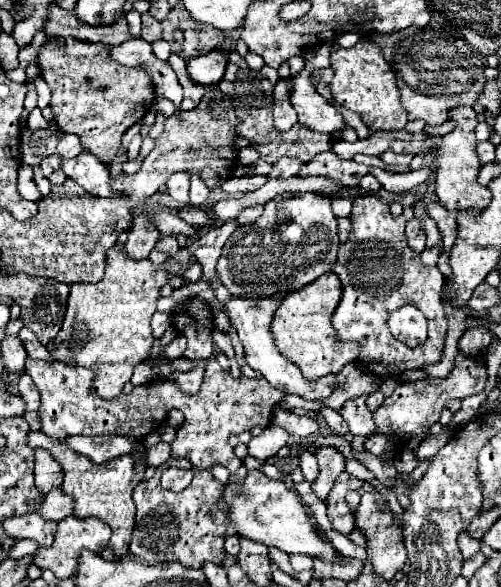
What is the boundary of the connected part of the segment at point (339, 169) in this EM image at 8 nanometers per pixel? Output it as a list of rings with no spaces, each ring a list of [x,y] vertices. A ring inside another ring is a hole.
[[[333,150],[319,152],[311,162],[303,164],[299,176],[325,176],[343,188],[357,188],[359,180],[369,172],[369,166],[339,158]]]

